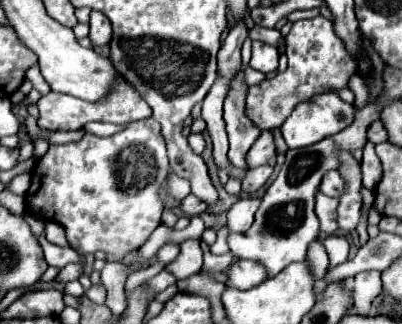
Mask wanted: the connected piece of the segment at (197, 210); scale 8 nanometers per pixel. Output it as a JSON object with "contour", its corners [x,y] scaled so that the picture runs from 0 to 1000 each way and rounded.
{"contour":[[[483,599],[463,605],[453,623],[448,623],[448,648],[463,660],[463,667],[493,667],[512,648],[512,623],[502,623],[498,611],[488,611]]]}

